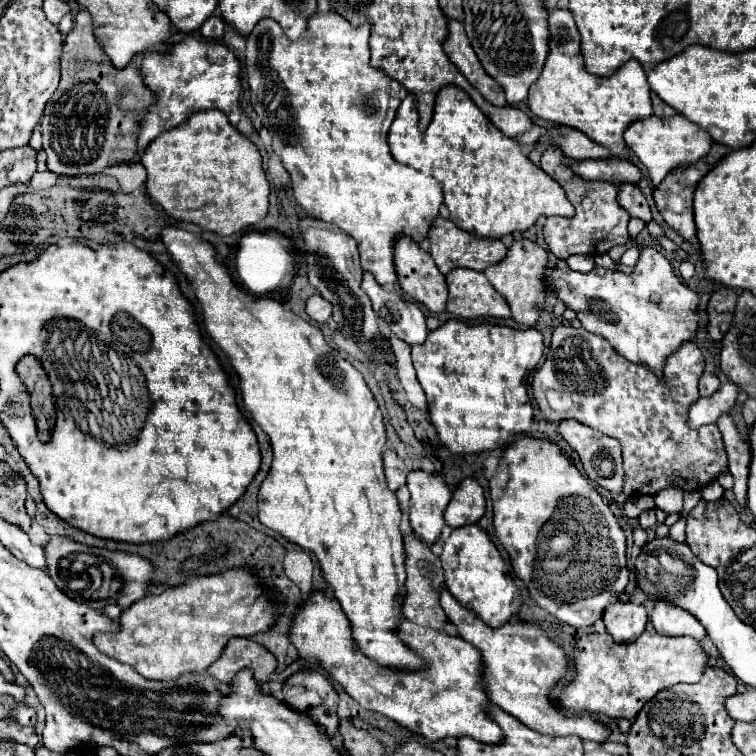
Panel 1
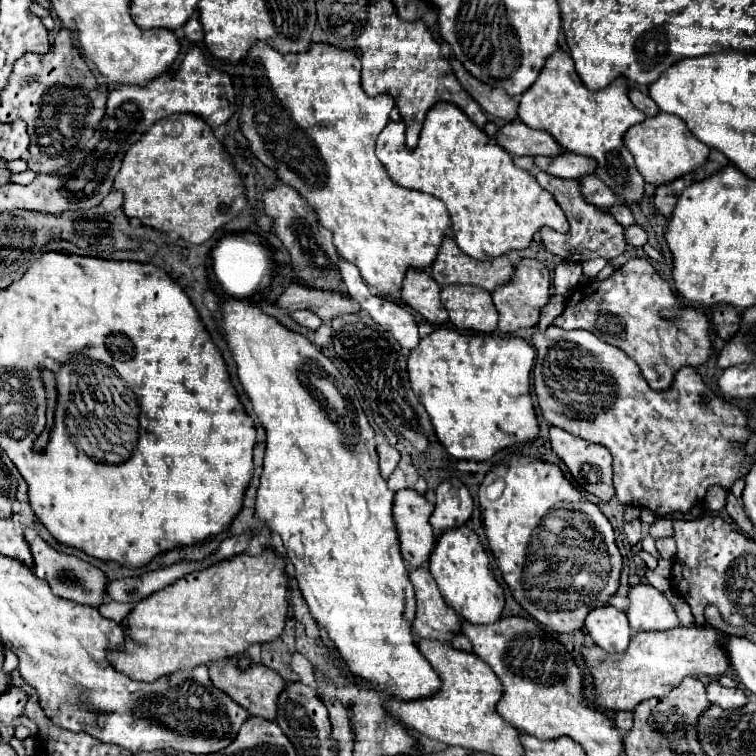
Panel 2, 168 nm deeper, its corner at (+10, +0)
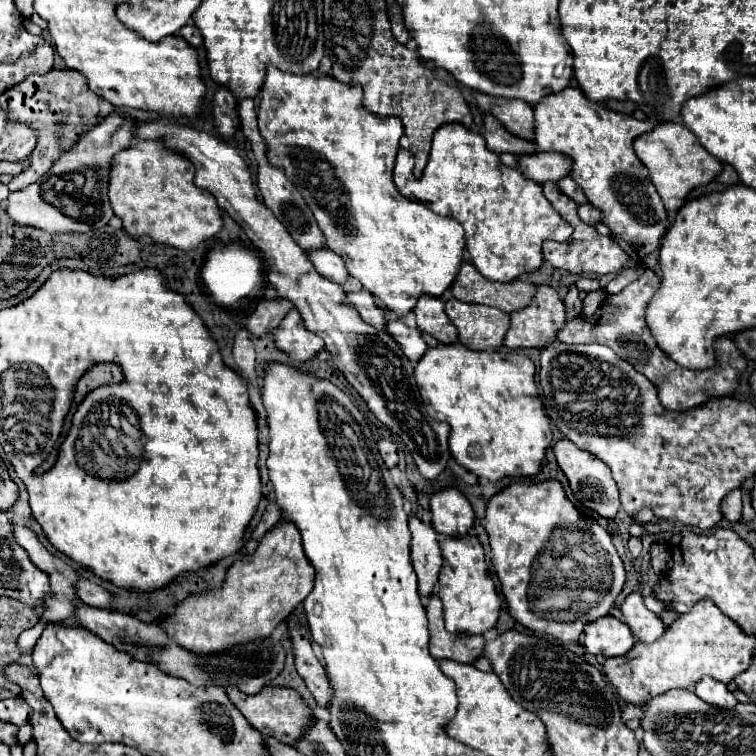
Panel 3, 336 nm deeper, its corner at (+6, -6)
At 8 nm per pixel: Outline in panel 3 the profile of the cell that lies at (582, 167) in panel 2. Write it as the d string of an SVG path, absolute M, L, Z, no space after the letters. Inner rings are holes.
M536 151L530 155L520 155L518 169L522 171L524 177L528 177L536 183L558 181L568 175L570 159L562 159L562 155L550 155L550 153Z

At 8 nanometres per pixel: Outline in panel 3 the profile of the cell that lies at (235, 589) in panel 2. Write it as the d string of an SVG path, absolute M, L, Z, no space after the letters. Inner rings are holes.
M282 519L274 529L266 533L254 555L246 555L244 559L234 561L220 589L188 597L176 607L176 613L172 617L166 617L160 625L170 637L188 647L188 651L194 651L198 655L210 655L214 651L222 651L222 647L242 645L246 641L258 639L258 635L270 635L292 613L292 609L296 609L296 605L306 599L312 587L314 587L314 567L306 559L306 553L302 551L300 531L296 529L294 523Z

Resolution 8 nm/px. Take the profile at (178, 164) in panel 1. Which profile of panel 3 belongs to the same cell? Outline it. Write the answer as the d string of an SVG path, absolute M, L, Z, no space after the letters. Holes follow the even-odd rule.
M136 141L128 149L116 153L110 163L108 197L114 215L122 219L122 227L128 235L150 235L156 243L182 251L190 251L214 237L222 229L220 207L208 191L194 185L192 175L194 167L186 157L168 151L160 141Z

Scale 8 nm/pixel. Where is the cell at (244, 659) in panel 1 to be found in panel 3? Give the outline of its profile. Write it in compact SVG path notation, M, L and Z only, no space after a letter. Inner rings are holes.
M234 687L226 689L230 701L238 707L238 711L248 719L248 723L258 729L264 735L270 735L278 739L280 743L294 745L300 741L300 737L306 733L306 727L314 723L314 715L304 703L304 699L294 689L282 689L282 687L264 687L256 695L246 695Z

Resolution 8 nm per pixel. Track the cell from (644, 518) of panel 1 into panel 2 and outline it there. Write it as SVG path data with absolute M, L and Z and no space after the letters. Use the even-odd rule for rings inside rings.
M632 519L630 523L626 523L624 525L624 533L628 535L628 541L632 545L636 545L642 539L642 523L640 523L640 519Z

